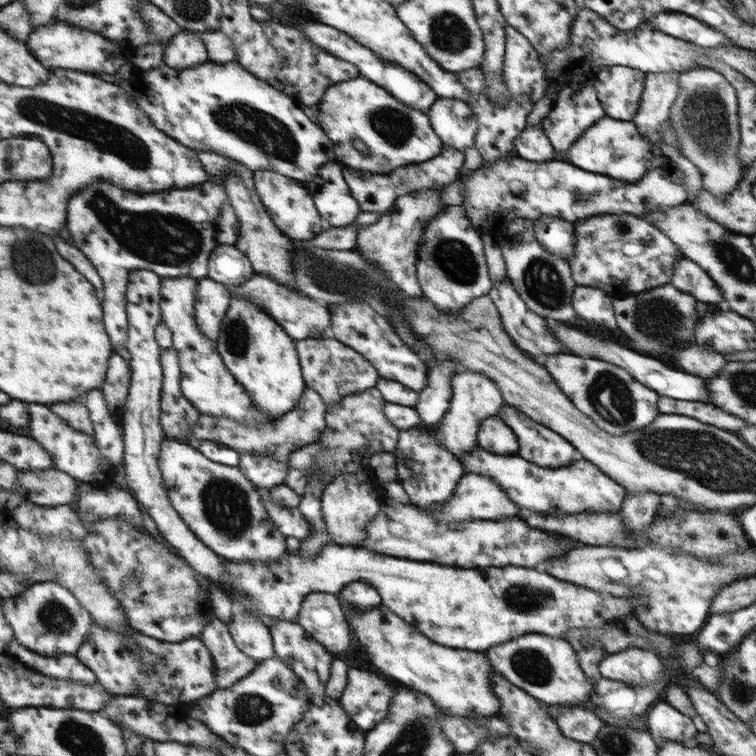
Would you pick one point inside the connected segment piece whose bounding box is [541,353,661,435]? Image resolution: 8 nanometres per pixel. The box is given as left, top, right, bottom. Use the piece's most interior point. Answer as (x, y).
(618, 403)

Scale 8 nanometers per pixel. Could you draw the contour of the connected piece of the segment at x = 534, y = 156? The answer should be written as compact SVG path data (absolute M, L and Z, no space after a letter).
M541 123L529 125L515 141L515 149L515 157L531 162L546 163L557 158L555 147L552 146L551 139L543 130Z

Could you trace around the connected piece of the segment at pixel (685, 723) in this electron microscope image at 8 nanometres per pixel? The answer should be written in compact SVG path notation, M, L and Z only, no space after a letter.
M668 702L654 704L644 717L647 730L654 735L660 748L667 741L686 744L684 740L692 740L697 735L693 720Z

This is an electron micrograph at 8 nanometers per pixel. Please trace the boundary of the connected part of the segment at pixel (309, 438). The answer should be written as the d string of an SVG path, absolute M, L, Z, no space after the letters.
M306 388L304 402L300 402L300 406L295 407L296 410L292 409L292 414L288 414L288 418L279 418L274 426L244 426L244 424L236 423L228 418L214 418L201 414L198 422L194 424L189 438L180 441L188 442L188 444L197 447L204 440L214 441L225 444L240 454L262 454L288 463L291 453L294 453L301 446L318 442L327 429L328 406L324 403L319 392Z

